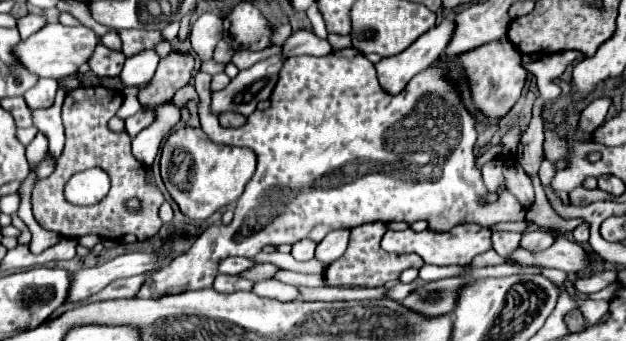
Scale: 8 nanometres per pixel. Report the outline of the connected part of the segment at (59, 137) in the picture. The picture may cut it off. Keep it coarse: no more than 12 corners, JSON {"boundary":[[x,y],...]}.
{"boundary":[[65,91],[47,110],[33,110],[33,122],[49,138],[49,152],[63,150],[61,119]]}

